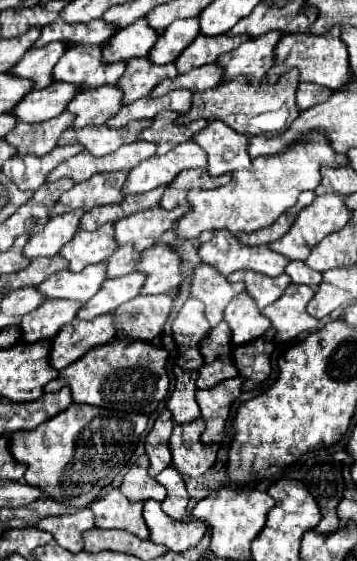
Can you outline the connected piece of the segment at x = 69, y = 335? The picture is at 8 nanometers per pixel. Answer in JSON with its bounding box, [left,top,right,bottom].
[49,315,117,369]

